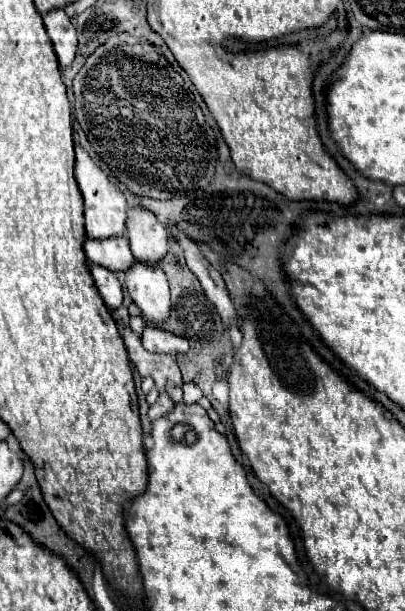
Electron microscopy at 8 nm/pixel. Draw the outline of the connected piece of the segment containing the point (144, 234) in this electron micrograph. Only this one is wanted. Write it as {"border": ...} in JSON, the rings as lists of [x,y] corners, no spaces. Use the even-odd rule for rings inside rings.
{"border":[[[129,209],[127,237],[131,241],[131,251],[135,259],[141,263],[157,265],[169,253],[167,231],[147,209]]]}

